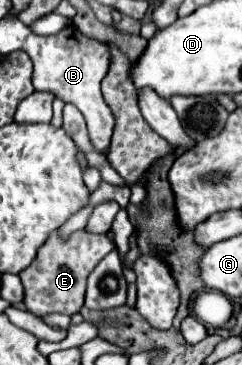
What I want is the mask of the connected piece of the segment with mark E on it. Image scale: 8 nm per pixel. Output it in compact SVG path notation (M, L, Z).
M53 230L47 242L37 250L35 260L21 270L19 278L25 286L25 308L35 316L67 314L73 316L85 302L85 282L93 268L113 250L113 242L107 236L89 234L87 230L71 232L69 238L61 236L61 230Z

